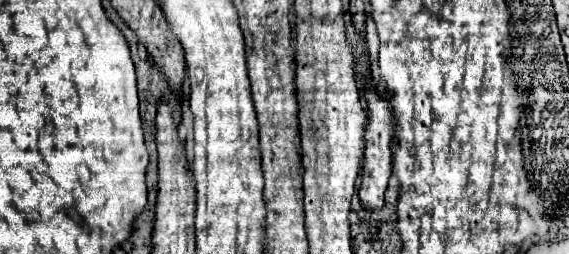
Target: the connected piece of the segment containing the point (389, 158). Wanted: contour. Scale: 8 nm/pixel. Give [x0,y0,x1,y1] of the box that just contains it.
[359,74,395,210]

